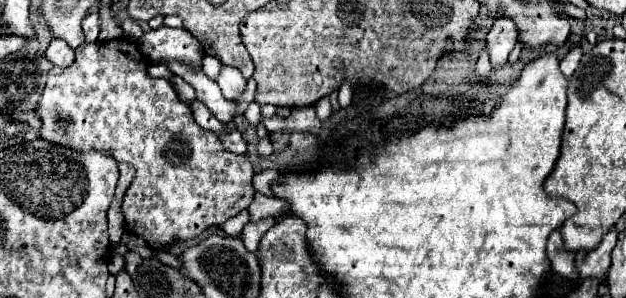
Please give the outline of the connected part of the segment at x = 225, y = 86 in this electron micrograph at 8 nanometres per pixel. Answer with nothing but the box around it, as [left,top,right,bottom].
[216,67,246,99]

